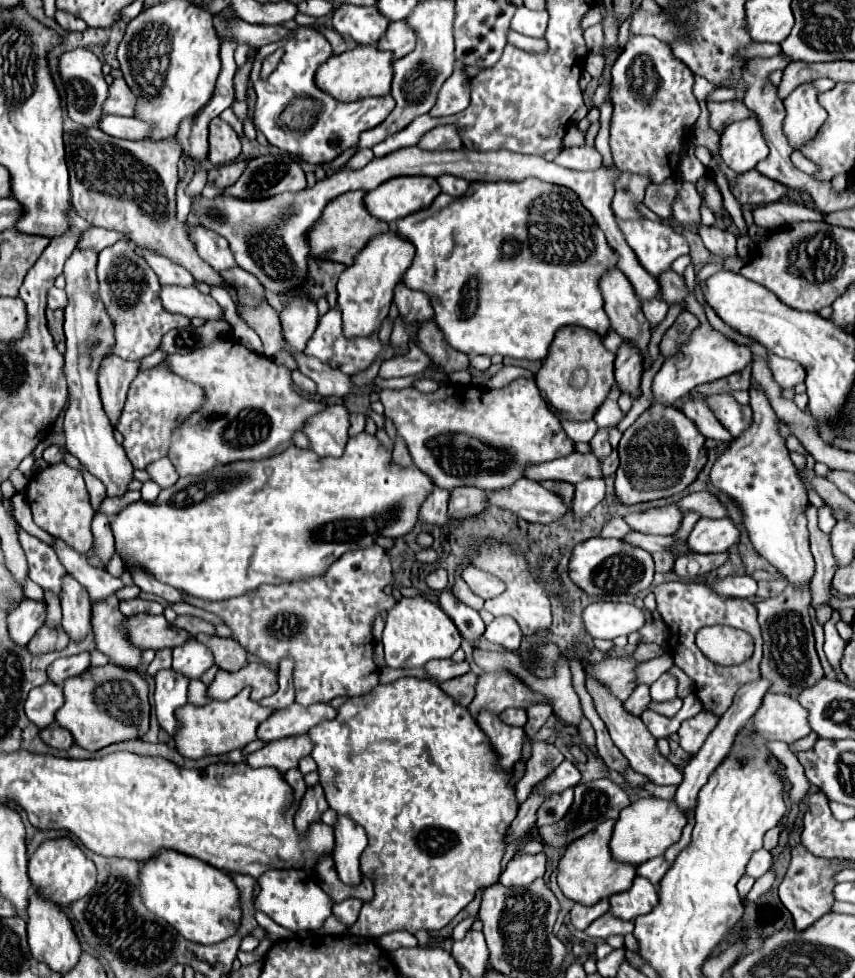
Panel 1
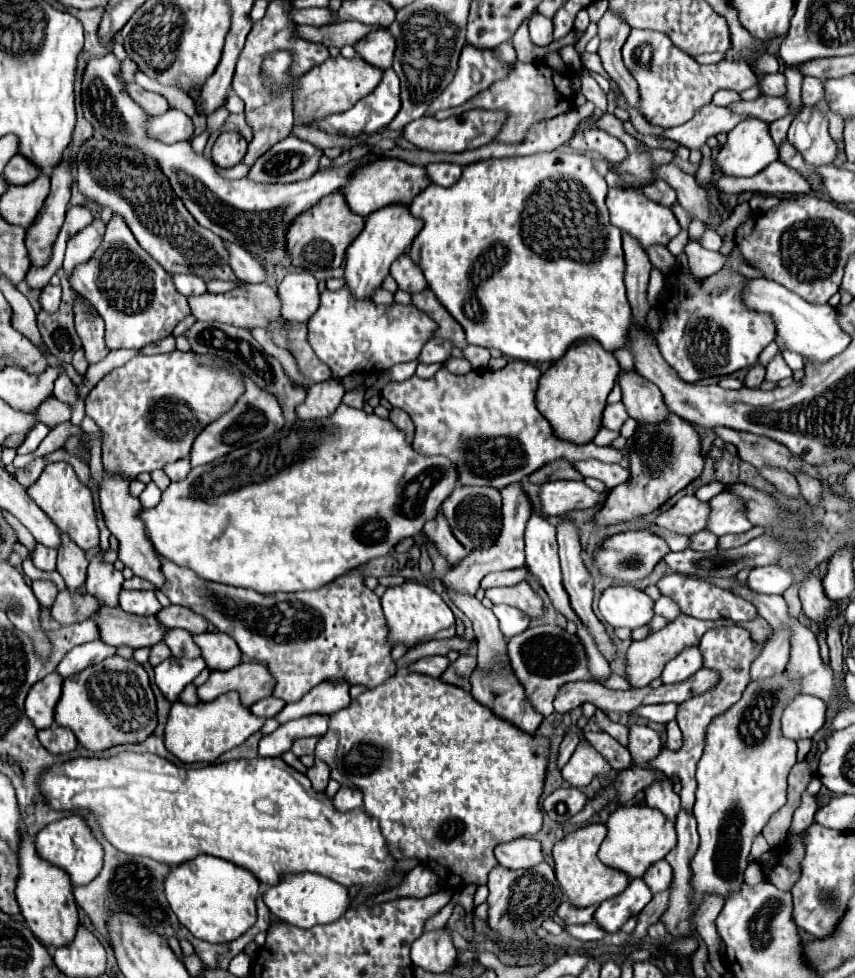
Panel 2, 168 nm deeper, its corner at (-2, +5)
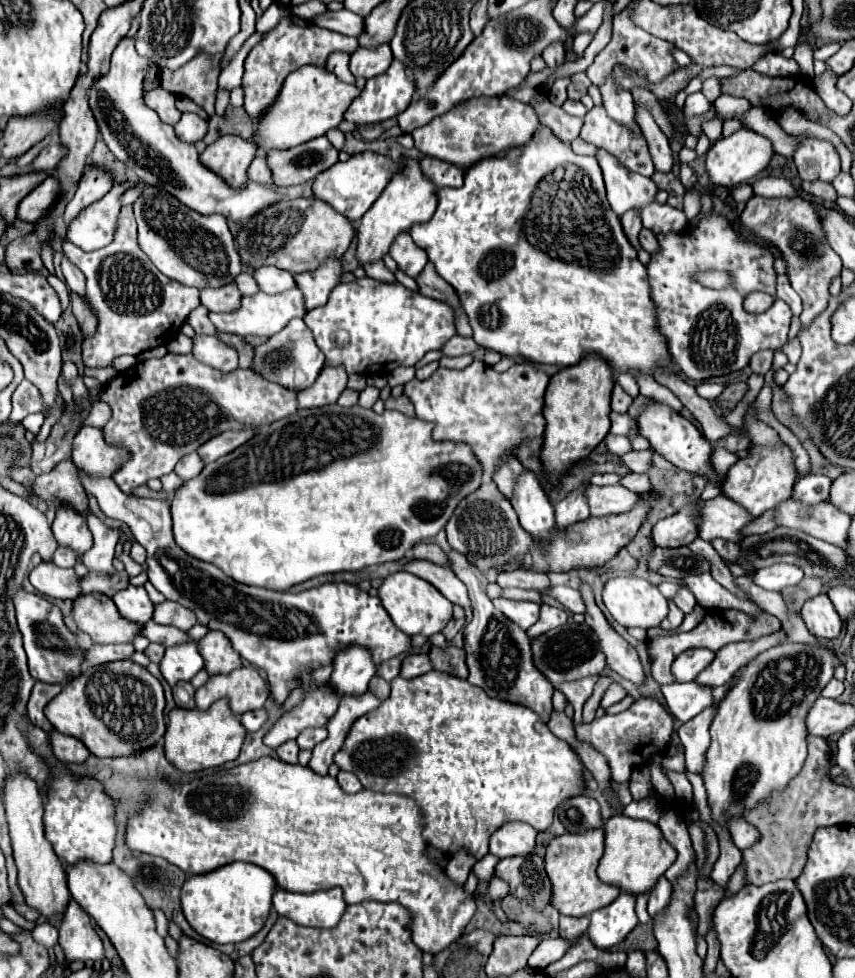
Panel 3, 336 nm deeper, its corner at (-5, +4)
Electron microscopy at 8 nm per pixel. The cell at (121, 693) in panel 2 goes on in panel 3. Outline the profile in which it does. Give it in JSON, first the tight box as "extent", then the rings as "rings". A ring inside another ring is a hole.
{"extent":[46,660,166,756],"rings":[[[120,660],[86,668],[46,706],[52,726],[78,738],[94,756],[132,756],[158,744],[166,732],[164,688],[144,666]]]}

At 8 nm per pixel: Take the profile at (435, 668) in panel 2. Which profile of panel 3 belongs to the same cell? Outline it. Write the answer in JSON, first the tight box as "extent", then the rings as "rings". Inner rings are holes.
{"extent":[400,654,432,678],"rings":[[[408,654],[408,656],[402,660],[400,676],[402,676],[402,678],[414,678],[414,676],[426,674],[426,672],[430,672],[430,670],[432,670],[432,666],[430,666],[430,660],[426,658],[426,654]]]}

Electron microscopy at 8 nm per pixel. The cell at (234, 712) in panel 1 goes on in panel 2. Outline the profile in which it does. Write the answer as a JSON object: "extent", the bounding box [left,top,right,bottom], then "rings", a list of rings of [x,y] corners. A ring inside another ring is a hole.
{"extent":[165,691,265,763],"rings":[[[229,691],[217,697],[209,703],[197,703],[197,705],[185,705],[175,703],[169,713],[169,721],[165,727],[165,747],[183,763],[197,763],[215,761],[221,753],[239,747],[243,741],[247,741],[253,733],[257,733],[263,727],[265,719],[251,713],[249,707],[241,705],[239,693]]]}

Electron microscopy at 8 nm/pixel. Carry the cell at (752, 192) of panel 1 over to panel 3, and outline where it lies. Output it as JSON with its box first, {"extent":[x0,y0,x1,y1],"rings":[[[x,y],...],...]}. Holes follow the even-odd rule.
{"extent":[802,182,838,204],"rings":[[[802,182],[802,190],[812,194],[814,198],[820,198],[820,200],[832,202],[832,204],[836,204],[836,198],[838,198],[834,186],[826,184],[826,182]]]}

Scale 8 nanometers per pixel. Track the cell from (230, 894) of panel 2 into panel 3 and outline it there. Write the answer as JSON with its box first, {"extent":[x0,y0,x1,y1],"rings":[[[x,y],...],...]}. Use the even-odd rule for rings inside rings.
{"extent":[182,862,278,944],"rings":[[[234,862],[214,872],[192,876],[182,888],[182,912],[188,924],[216,944],[234,944],[252,938],[266,922],[272,908],[272,894],[278,890],[274,876],[254,864]]]}

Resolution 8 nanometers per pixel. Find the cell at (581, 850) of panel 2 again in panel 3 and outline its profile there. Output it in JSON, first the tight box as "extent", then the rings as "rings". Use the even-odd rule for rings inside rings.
{"extent":[546,830,620,916],"rings":[[[588,830],[586,834],[562,834],[554,836],[546,848],[546,874],[552,882],[552,900],[550,904],[564,916],[590,916],[594,910],[600,910],[616,900],[620,894],[618,888],[600,882],[596,876],[598,860],[604,854],[604,830]]]}

